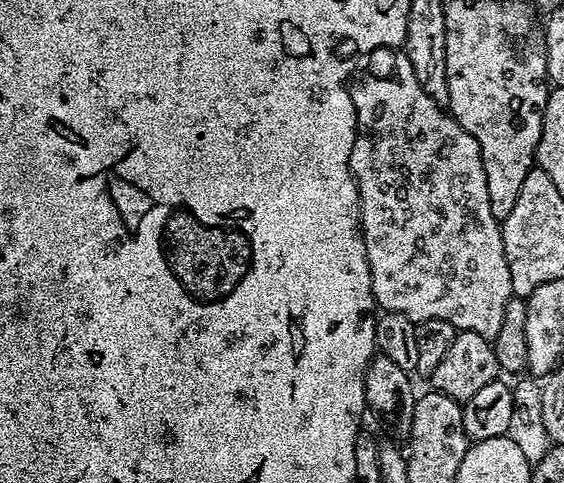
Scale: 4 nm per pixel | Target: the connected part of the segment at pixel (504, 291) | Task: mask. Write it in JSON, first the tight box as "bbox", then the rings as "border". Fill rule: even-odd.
{"bbox":[348,46,514,340],"border":[[[387,46],[371,50],[363,62],[364,71],[361,74],[359,71],[350,82],[358,133],[354,148],[350,152],[348,166],[352,170],[360,197],[360,231],[366,244],[366,260],[370,260],[372,291],[377,307],[384,312],[398,312],[415,323],[435,318],[450,320],[450,324],[454,324],[457,331],[478,332],[478,336],[489,340],[496,338],[498,328],[502,328],[502,316],[506,316],[506,304],[514,295],[510,284],[510,268],[506,264],[502,226],[494,212],[490,212],[490,192],[486,192],[486,168],[482,164],[478,140],[470,136],[470,132],[463,130],[451,113],[441,103],[434,101],[426,92],[426,88],[422,88],[422,84],[418,84],[418,76],[414,76],[414,68],[410,68],[410,60],[403,49]]]}

